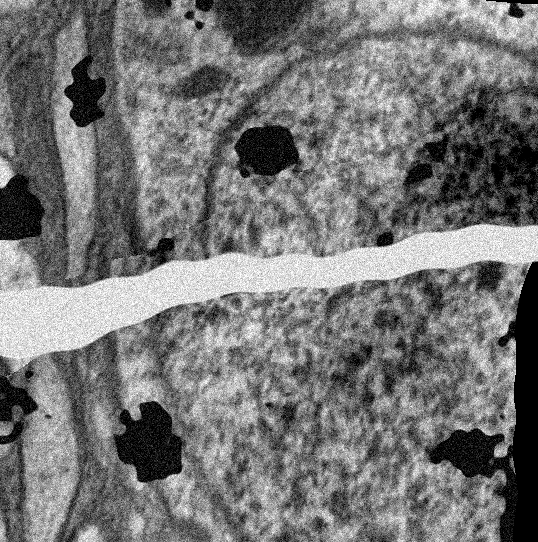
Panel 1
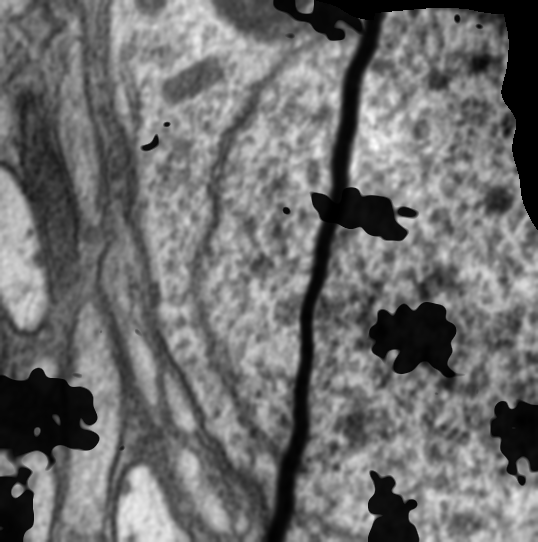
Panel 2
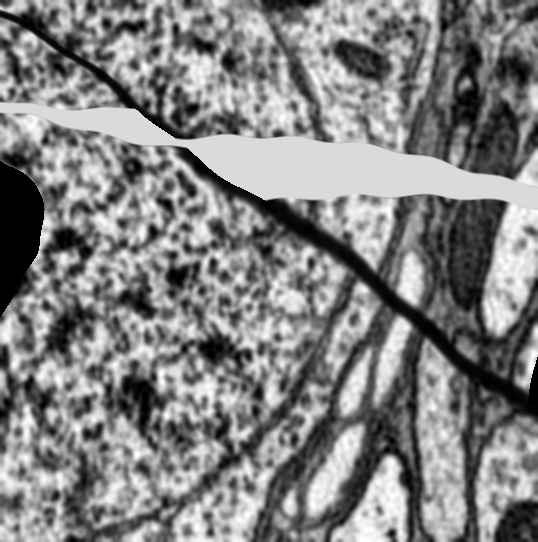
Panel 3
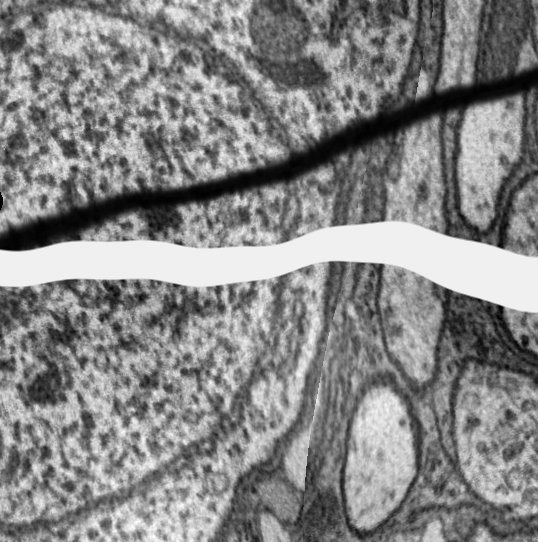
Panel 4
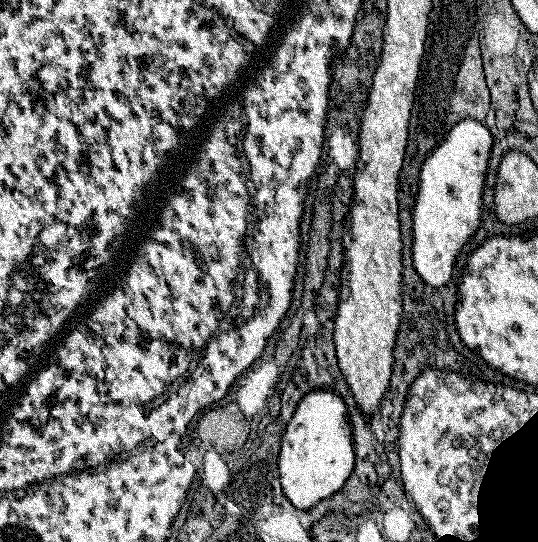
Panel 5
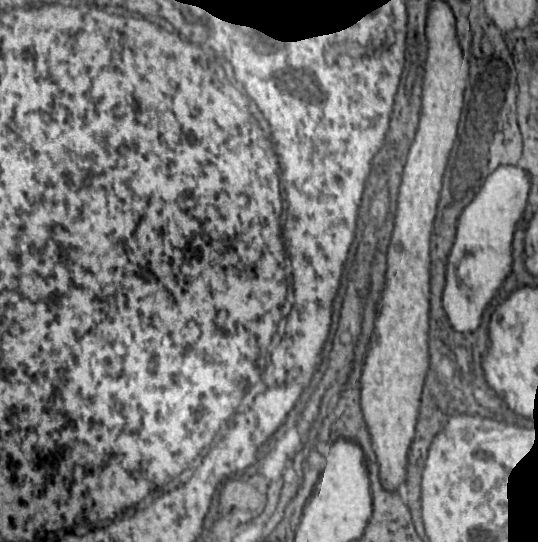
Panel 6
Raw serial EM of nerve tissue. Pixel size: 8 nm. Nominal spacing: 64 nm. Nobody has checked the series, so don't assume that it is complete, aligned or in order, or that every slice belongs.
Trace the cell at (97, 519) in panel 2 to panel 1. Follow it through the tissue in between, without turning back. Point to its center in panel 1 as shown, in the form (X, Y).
(49, 453)

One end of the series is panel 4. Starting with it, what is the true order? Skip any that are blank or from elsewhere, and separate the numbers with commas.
4, 5, 6, 1, 2, 3

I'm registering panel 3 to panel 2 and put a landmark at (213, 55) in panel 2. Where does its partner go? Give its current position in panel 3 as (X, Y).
(333, 31)

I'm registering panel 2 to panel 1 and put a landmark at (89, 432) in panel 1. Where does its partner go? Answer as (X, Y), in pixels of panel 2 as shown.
(135, 368)

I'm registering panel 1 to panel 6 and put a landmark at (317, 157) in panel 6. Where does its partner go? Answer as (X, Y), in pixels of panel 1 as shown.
(185, 138)

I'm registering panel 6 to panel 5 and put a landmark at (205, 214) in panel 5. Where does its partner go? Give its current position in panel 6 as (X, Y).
(242, 293)

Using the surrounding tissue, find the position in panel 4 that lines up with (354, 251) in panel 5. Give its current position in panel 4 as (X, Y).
(400, 202)

